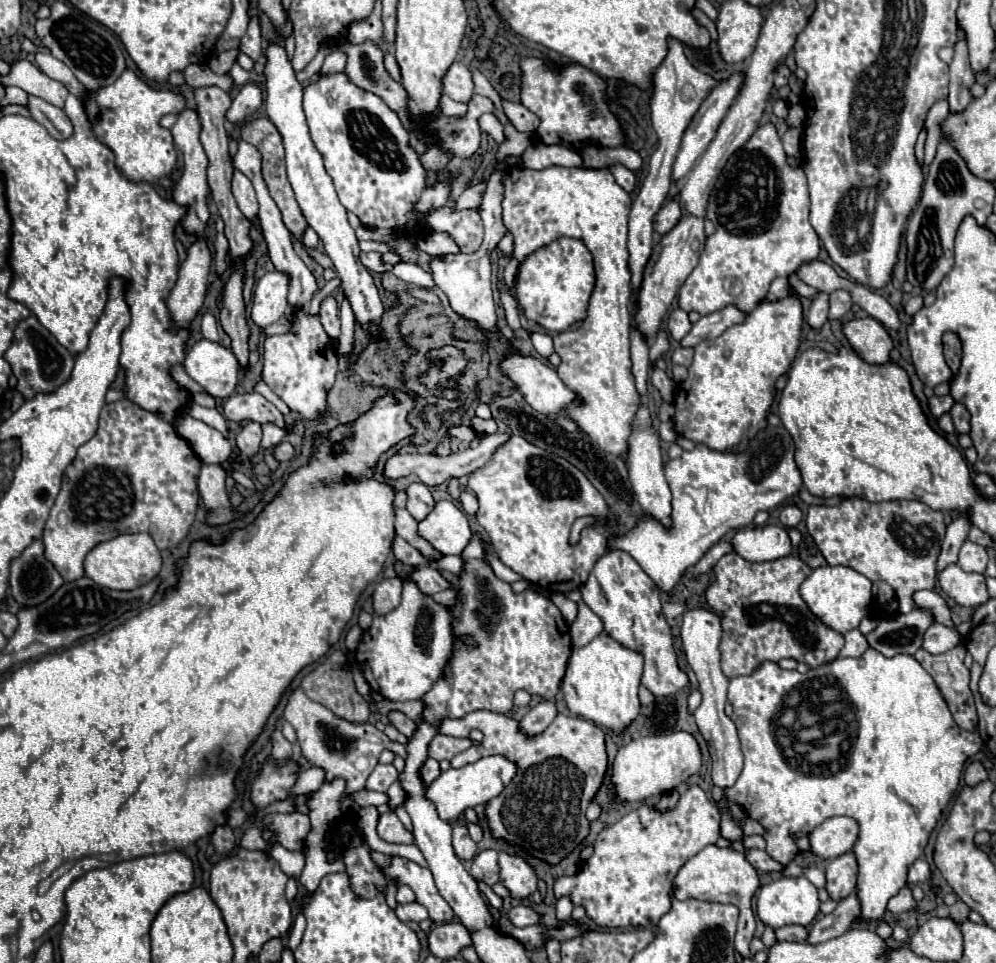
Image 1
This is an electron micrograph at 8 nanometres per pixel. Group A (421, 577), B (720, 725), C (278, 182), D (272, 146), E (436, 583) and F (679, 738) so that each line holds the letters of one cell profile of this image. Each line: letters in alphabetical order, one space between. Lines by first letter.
A E
B
C D
F

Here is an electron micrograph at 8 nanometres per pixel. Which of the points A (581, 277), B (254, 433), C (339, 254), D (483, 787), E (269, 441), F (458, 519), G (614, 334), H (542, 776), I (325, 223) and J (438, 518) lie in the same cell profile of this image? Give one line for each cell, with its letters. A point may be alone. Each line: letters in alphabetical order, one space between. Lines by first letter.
A
B
C I
D
E
F J
G
H

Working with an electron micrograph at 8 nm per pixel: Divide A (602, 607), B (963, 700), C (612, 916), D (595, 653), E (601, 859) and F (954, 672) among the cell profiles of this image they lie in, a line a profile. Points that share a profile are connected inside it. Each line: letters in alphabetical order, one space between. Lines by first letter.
A
B F
C E
D

